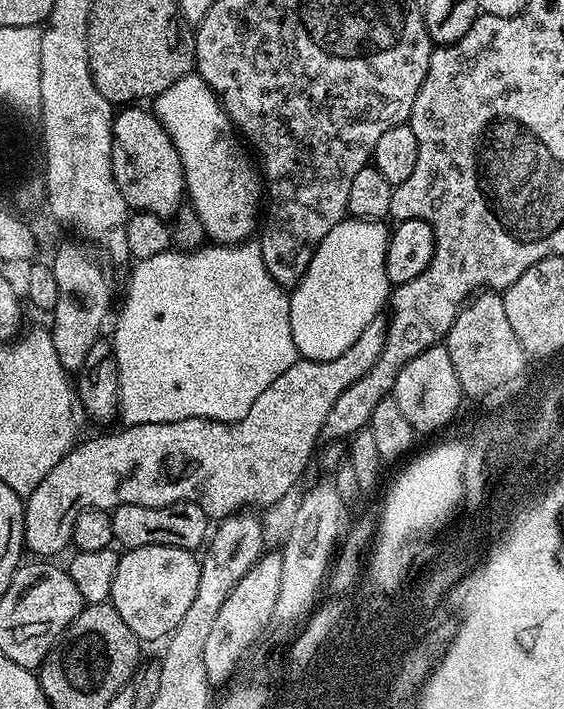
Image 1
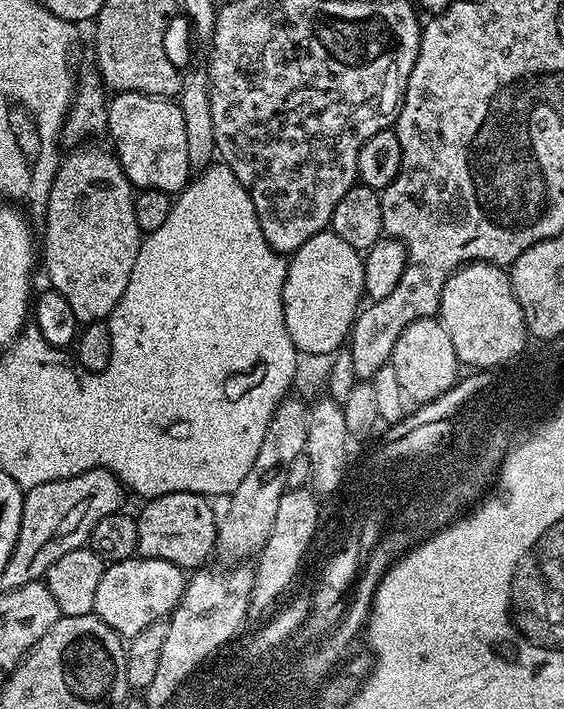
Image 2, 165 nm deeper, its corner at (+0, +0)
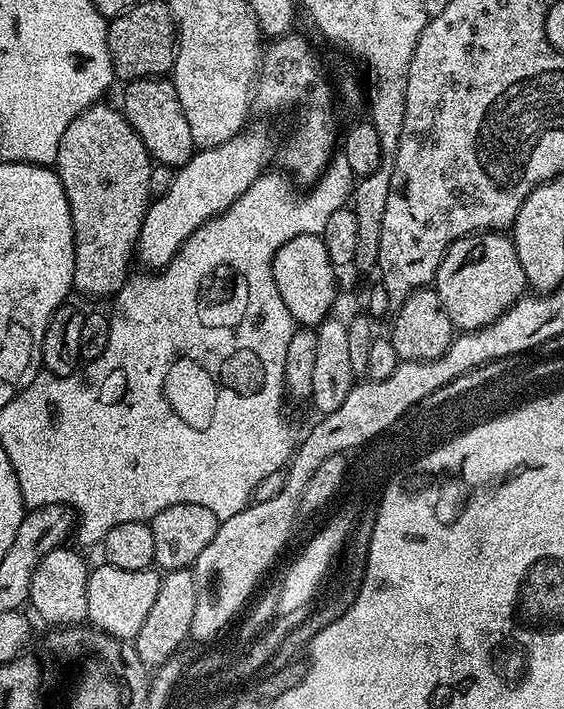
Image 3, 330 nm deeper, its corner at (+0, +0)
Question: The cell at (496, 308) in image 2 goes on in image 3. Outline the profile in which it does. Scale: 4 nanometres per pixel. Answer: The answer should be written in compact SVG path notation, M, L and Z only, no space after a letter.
M500 230L473 232L470 236L458 238L444 251L442 262L436 271L434 287L446 314L450 314L453 329L460 332L473 332L492 324L507 308L514 306L528 288L528 279L522 270L522 262L518 262L516 248L512 244L511 235Z

